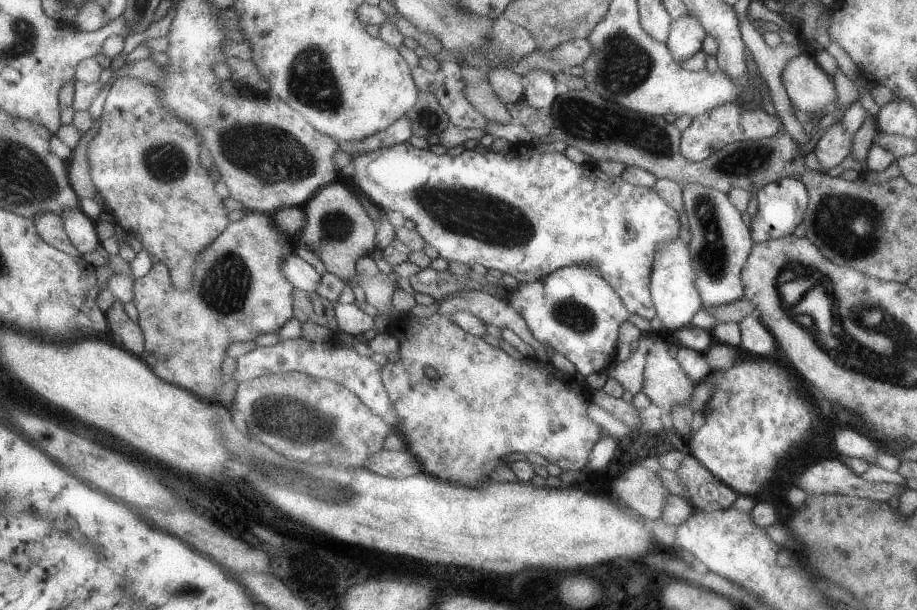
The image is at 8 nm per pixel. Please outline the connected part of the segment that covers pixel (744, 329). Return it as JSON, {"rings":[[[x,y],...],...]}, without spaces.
{"rings":[[[748,315],[739,322],[741,330],[741,345],[756,358],[774,358],[778,346],[774,335],[768,330],[768,327],[753,315]]]}

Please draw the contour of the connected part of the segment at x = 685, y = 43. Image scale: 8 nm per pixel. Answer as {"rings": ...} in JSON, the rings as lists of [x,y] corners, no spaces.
{"rings":[[[694,15],[677,18],[671,23],[672,28],[667,45],[668,50],[678,62],[702,49],[702,42],[707,32]]]}

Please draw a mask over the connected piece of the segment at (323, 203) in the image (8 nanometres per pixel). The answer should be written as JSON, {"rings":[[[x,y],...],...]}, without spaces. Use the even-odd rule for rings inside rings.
{"rings":[[[334,181],[325,186],[306,206],[308,228],[303,232],[304,241],[308,241],[326,261],[329,271],[350,283],[360,278],[358,263],[363,256],[378,248],[379,228],[377,222],[368,214],[362,200],[354,190],[342,182]]]}

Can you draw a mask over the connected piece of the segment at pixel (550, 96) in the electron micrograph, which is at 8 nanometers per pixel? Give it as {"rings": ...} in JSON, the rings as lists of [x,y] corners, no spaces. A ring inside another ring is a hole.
{"rings":[[[534,71],[527,78],[525,100],[536,108],[554,108],[558,94],[558,81],[555,74],[548,71]]]}

